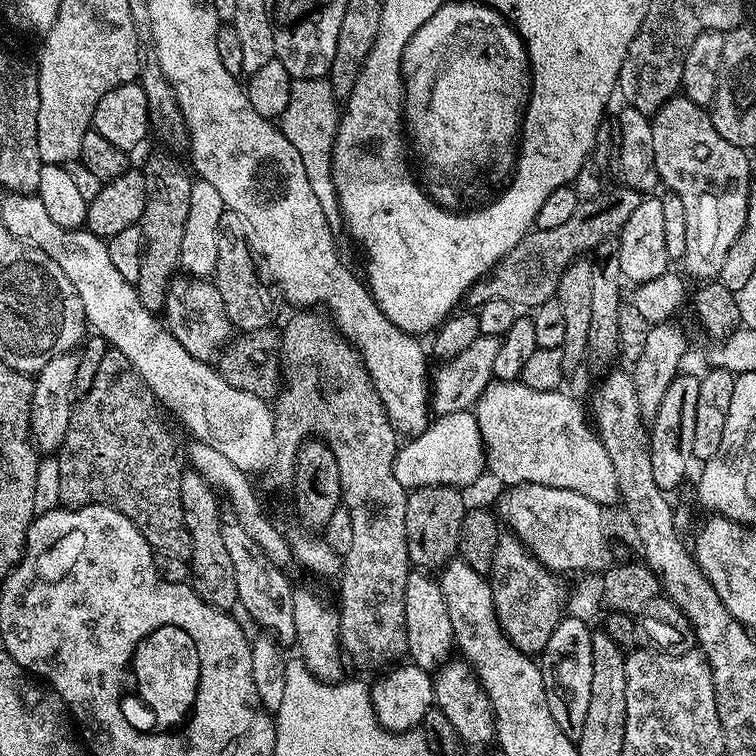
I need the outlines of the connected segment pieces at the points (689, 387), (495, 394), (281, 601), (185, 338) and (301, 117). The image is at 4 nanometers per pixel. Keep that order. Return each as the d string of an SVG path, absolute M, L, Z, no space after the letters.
M681 374L670 382L670 390L666 390L662 402L658 406L658 414L650 422L650 435L647 437L650 466L654 473L654 482L665 494L672 491L688 476L688 464L693 463L692 447L694 446L694 418L698 415L698 386L700 376Z
M493 382L477 398L474 415L484 439L487 471L493 472L501 480L501 485L558 486L562 490L578 490L578 494L586 494L586 498L601 506L617 503L620 487L616 481L614 466L610 462L610 454L606 454L606 446L602 446L599 435L594 431L586 415L585 405L583 408L574 397L567 396L564 390L539 392L530 390L530 386L519 382Z
M235 522L222 523L222 546L230 553L230 562L234 562L234 579L238 581L238 601L250 610L254 622L261 629L270 630L281 645L291 645L296 638L294 630L294 584L284 575L285 569L280 568L266 554L262 554L262 546L242 530Z
M177 275L164 295L162 320L172 336L182 342L182 350L186 350L186 354L207 364L212 364L219 357L225 344L234 336L226 305L222 303L222 294L218 294L215 283L208 278Z
M327 78L292 81L290 102L287 103L286 110L278 121L278 127L286 134L286 138L290 138L290 146L298 150L298 158L302 158L306 179L310 182L310 190L314 192L314 198L318 198L318 206L322 206L322 214L326 216L326 222L331 226L339 225L342 220L332 177L332 147L337 123L338 98Z

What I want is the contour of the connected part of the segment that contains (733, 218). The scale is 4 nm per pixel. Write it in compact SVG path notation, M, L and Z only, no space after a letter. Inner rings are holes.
M677 94L672 99L655 112L651 117L652 133L654 134L654 166L660 175L660 184L669 192L673 192L682 200L683 209L686 214L686 252L682 259L683 275L691 278L693 276L696 282L712 282L717 279L722 270L722 262L726 259L726 254L730 250L730 245L734 243L734 238L738 238L738 234L742 234L742 226L746 222L746 206L748 205L748 188L754 182L752 176L752 168L748 165L749 153L745 149L734 146L730 142L726 142L726 138L722 138L722 134L718 134L718 130L714 130L714 122L711 115L705 109L699 108L694 102L690 102L682 94Z

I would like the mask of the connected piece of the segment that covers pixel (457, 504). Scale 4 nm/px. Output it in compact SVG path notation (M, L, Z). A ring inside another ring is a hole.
M414 488L406 502L408 563L416 570L439 570L457 555L458 530L466 511L465 493L458 488Z

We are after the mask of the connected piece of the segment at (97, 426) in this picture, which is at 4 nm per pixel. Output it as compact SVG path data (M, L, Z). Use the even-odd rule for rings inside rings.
M109 350L98 365L98 374L94 374L90 390L75 401L64 443L58 449L60 503L65 508L85 508L91 504L110 506L126 514L126 518L138 526L153 553L171 554L174 558L191 561L190 530L186 530L180 493L182 465L176 457L176 440L160 412L162 408L156 395L144 385L144 379L134 370L126 354Z

